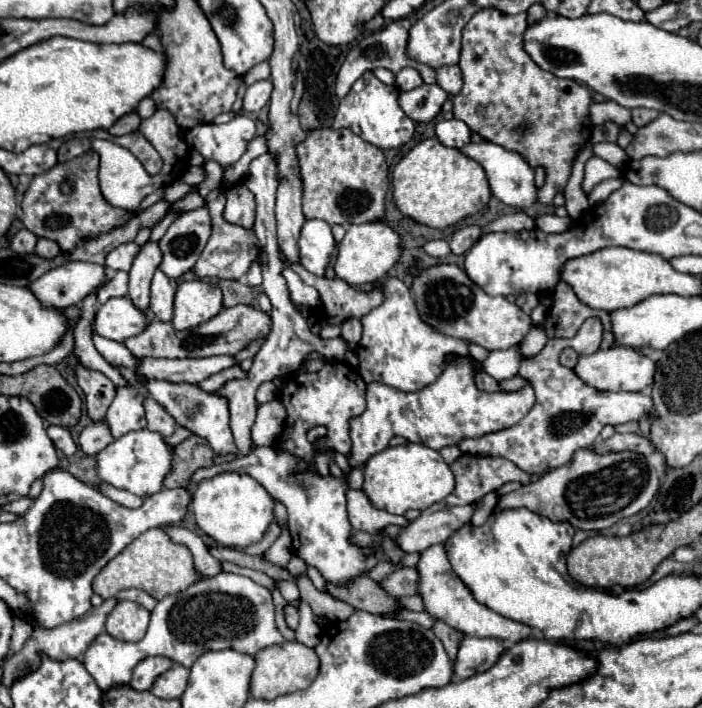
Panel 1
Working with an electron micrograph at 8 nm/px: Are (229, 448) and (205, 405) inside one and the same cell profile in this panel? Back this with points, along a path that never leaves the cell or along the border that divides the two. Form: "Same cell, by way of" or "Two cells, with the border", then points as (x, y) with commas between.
Same cell, by way of (211, 427)

